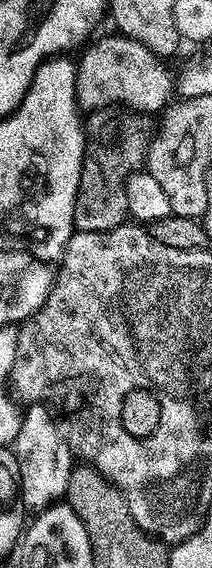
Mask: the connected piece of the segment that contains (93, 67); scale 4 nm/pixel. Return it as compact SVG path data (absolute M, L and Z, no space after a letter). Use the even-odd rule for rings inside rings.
M98 36L76 62L78 106L85 111L120 107L134 113L160 114L175 93L175 81L165 70L166 62L135 39L112 36Z

